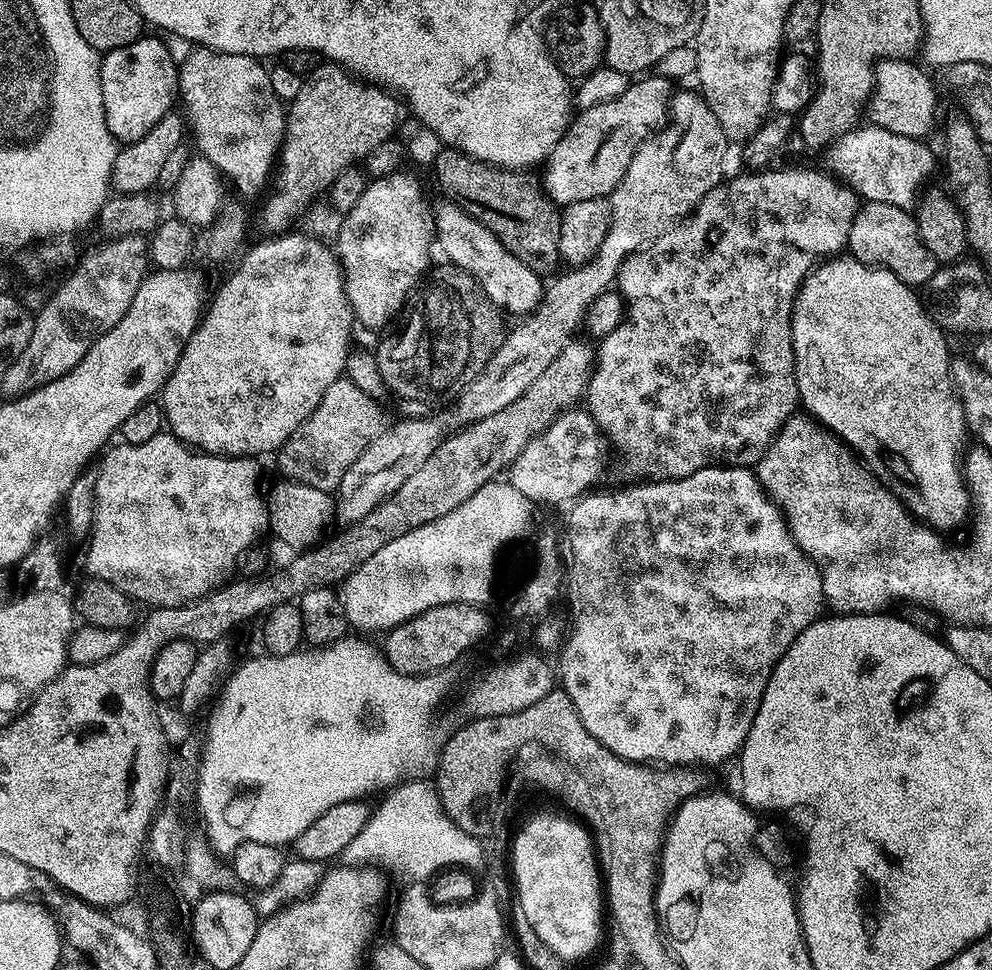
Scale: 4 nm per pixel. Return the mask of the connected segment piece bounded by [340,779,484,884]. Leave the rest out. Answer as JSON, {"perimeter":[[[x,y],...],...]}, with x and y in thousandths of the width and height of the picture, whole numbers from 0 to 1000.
{"perimeter":[[[410,804],[400,807],[394,813],[396,816],[384,827],[381,833],[379,831],[374,836],[367,854],[343,881],[344,889],[348,890],[346,892],[359,897],[370,895],[369,893],[381,893],[405,907],[407,911],[430,910],[450,896],[479,897],[478,895],[488,887],[488,878],[484,872],[485,867],[479,862],[470,860],[454,842],[449,840],[444,821],[432,805],[429,807],[425,804]]]}

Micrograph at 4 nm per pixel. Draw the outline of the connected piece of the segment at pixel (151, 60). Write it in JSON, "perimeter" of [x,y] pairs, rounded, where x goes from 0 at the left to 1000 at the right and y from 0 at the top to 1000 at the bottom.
{"perimeter":[[[150,35],[142,36],[140,41],[131,43],[131,47],[123,47],[119,52],[111,52],[110,54],[104,55],[101,63],[101,84],[103,85],[103,109],[107,113],[107,130],[111,130],[111,138],[115,143],[118,144],[122,149],[134,148],[139,142],[143,142],[147,139],[153,131],[158,128],[168,115],[174,114],[175,107],[173,102],[176,104],[179,99],[179,62],[178,59],[173,59],[173,54],[164,45],[161,41],[156,41],[155,38],[149,37]]]}

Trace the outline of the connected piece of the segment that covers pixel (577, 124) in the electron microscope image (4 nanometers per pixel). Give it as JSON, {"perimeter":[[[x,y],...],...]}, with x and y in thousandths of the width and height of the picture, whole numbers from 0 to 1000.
{"perimeter":[[[653,76],[642,82],[645,82],[642,87],[641,84],[634,86],[631,95],[624,97],[623,101],[607,105],[606,108],[595,109],[589,114],[582,114],[563,151],[558,151],[546,173],[546,192],[563,212],[616,203],[617,197],[631,179],[631,171],[635,171],[635,163],[639,163],[649,145],[669,131],[679,102],[678,84],[662,76]]]}

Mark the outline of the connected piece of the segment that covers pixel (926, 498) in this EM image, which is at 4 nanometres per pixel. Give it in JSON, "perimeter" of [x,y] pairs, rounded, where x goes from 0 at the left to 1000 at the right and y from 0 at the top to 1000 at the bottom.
{"perimeter":[[[848,262],[836,266],[816,280],[806,302],[802,305],[802,313],[798,318],[798,356],[802,370],[802,397],[806,403],[806,416],[809,424],[818,429],[824,437],[835,442],[839,448],[852,459],[869,475],[872,482],[915,525],[924,537],[930,538],[941,546],[948,544],[964,544],[978,528],[978,504],[974,498],[974,487],[970,481],[973,469],[972,457],[978,454],[976,436],[972,430],[972,420],[960,394],[960,371],[956,367],[956,351],[951,338],[942,332],[935,323],[932,310],[922,305],[920,298],[892,276],[880,276],[878,272],[870,272],[858,262]]]}

